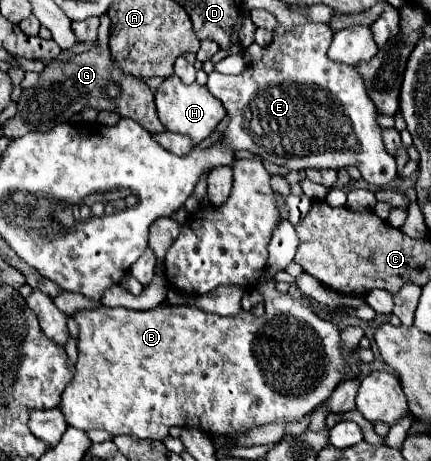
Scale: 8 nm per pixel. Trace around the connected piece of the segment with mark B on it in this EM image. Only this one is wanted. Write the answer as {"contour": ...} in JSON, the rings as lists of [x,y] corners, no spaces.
{"contour":[[[264,273],[260,283],[258,283],[258,291],[264,295],[266,299],[266,313],[262,317],[256,317],[248,311],[242,311],[234,317],[222,317],[222,315],[210,315],[186,305],[160,305],[156,309],[148,309],[148,311],[130,311],[124,307],[112,309],[112,307],[96,307],[96,309],[82,309],[76,311],[72,315],[72,319],[78,323],[80,327],[80,343],[78,343],[78,361],[76,361],[76,373],[70,381],[70,385],[66,387],[66,391],[62,393],[62,403],[64,403],[64,417],[68,421],[68,425],[78,427],[78,429],[104,429],[108,431],[112,437],[116,435],[130,435],[130,437],[138,437],[138,439],[156,439],[162,441],[168,435],[168,429],[172,425],[178,427],[198,427],[202,429],[206,435],[212,435],[216,439],[232,439],[236,435],[242,435],[242,431],[250,431],[254,427],[262,427],[262,425],[270,425],[270,423],[292,423],[292,421],[300,421],[306,413],[310,413],[312,409],[316,409],[322,401],[326,401],[332,391],[336,389],[336,385],[342,381],[344,377],[344,369],[346,363],[350,363],[354,367],[354,371],[358,373],[358,355],[352,353],[350,361],[344,359],[342,349],[340,349],[340,331],[330,323],[320,319],[318,315],[314,315],[308,307],[304,307],[300,301],[296,301],[290,295],[278,293],[274,279]]]}

